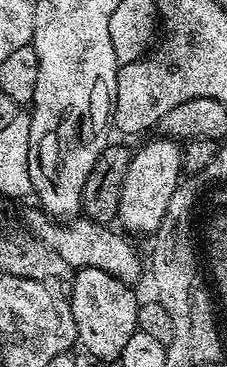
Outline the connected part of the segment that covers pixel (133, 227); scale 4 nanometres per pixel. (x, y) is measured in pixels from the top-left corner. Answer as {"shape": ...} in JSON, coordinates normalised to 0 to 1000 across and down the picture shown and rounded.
{"shape":[[[718,371],[692,384],[652,384],[612,409],[586,414],[581,441],[555,466],[555,499],[537,499],[537,553],[520,553],[520,602],[568,638],[683,638],[705,621],[714,597],[731,597],[731,564],[749,564],[749,542],[767,520],[802,501],[811,458],[797,428],[797,398],[780,387]]]}

